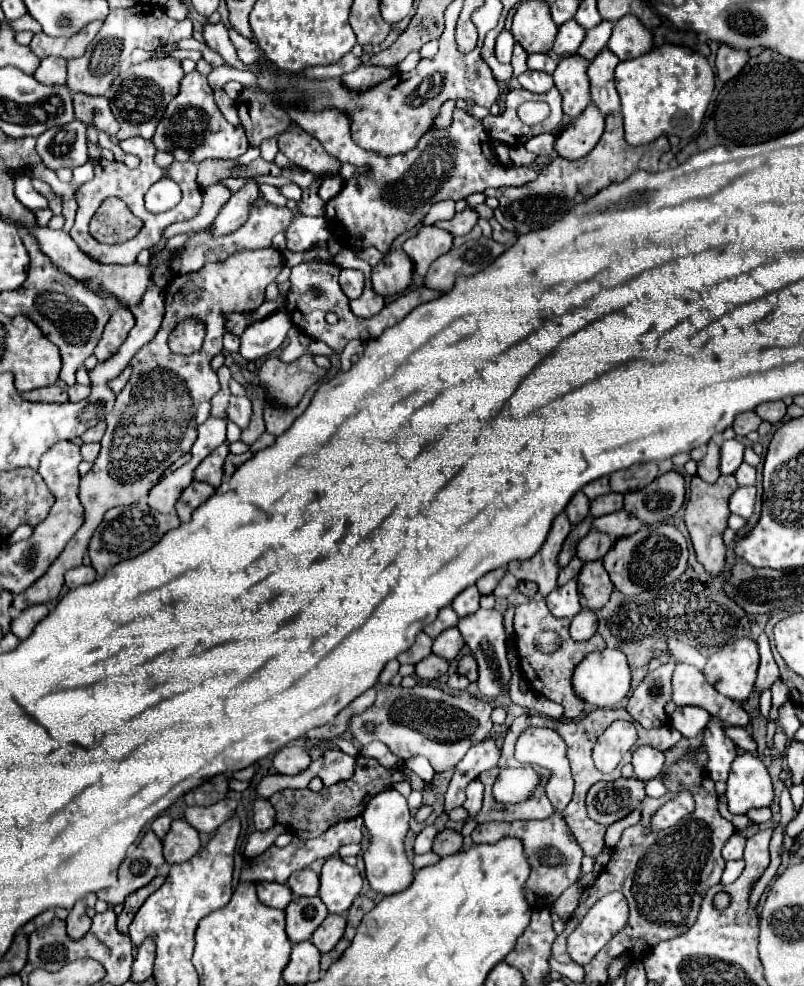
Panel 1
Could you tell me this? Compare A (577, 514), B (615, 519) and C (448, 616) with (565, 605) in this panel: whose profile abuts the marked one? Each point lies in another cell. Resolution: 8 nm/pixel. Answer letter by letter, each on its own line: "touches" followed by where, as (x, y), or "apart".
A: apart
B: apart
C: apart

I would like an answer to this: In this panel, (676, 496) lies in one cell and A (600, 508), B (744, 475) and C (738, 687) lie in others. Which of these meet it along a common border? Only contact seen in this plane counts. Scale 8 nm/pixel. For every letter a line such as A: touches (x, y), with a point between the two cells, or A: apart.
A: touches (623, 501)
B: apart
C: apart

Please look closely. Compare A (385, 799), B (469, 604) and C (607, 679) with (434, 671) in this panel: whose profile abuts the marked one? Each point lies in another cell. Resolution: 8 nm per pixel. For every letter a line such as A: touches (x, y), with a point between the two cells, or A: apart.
A: apart
B: apart
C: apart

